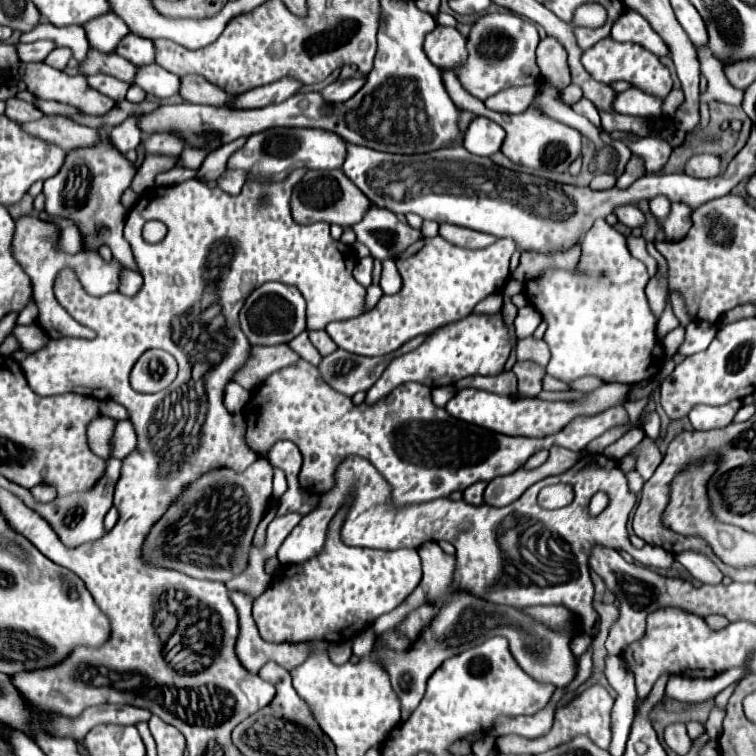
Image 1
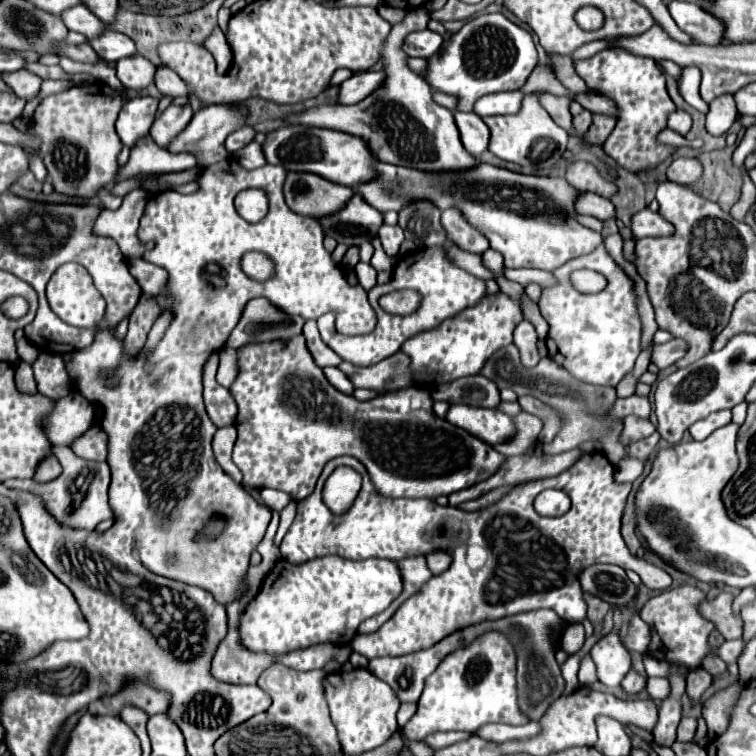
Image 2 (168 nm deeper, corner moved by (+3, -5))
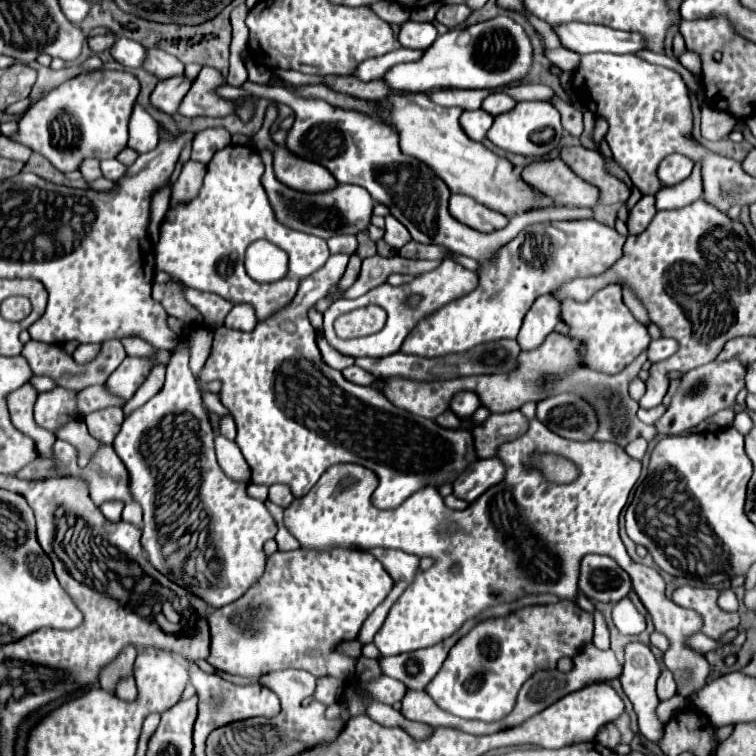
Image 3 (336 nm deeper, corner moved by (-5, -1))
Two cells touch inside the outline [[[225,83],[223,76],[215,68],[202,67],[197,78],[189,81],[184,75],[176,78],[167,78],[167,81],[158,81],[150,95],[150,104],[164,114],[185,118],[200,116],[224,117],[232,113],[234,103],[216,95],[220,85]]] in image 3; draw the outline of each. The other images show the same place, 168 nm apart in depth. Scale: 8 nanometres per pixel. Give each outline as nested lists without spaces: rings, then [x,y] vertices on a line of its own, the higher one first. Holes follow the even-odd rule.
[[[202,67],[197,78],[193,80],[192,86],[184,99],[179,104],[176,116],[185,118],[194,118],[200,116],[207,117],[224,117],[232,113],[234,103],[231,99],[225,99],[216,95],[220,85],[225,83],[223,76],[215,68]]]
[[[184,75],[176,78],[167,78],[167,81],[158,81],[150,95],[150,104],[164,114],[176,116],[178,107],[184,96],[190,90],[193,81]]]

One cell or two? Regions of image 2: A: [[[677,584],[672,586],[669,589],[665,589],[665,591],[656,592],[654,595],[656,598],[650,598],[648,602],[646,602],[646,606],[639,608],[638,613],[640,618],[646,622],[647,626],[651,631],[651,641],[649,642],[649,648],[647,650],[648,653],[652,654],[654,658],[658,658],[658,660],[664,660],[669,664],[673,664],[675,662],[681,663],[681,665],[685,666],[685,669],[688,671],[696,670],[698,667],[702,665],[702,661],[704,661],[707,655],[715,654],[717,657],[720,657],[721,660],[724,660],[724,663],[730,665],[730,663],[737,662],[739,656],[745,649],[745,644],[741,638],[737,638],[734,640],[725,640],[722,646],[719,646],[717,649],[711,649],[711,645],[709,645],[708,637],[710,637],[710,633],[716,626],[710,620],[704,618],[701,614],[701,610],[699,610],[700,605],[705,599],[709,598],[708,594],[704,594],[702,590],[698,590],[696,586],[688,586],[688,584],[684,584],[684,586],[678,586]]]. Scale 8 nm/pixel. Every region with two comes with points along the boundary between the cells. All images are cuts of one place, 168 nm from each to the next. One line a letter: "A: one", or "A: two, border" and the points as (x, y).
A: one

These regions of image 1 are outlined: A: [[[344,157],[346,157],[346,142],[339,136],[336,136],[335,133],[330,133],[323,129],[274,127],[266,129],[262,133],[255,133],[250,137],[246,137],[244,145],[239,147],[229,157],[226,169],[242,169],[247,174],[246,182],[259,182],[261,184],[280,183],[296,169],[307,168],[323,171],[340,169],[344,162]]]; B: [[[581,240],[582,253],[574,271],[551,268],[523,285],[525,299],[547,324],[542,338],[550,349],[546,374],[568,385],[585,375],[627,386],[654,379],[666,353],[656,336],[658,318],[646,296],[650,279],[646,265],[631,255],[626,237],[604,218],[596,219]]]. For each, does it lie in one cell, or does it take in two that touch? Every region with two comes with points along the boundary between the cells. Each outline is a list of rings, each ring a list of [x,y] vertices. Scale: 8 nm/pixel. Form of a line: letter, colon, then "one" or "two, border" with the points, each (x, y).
A: one
B: one

